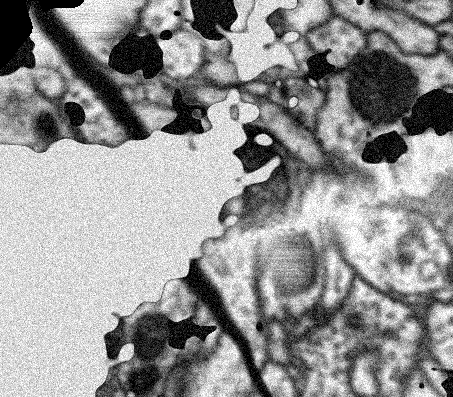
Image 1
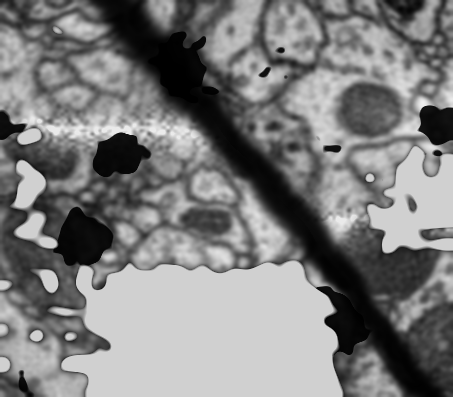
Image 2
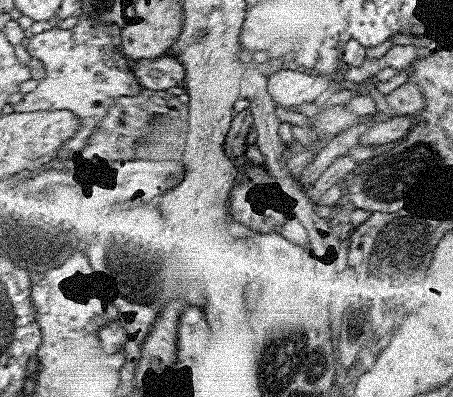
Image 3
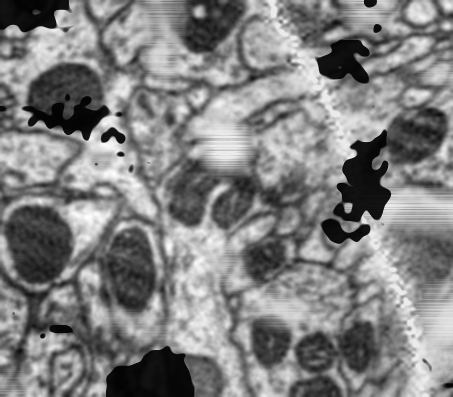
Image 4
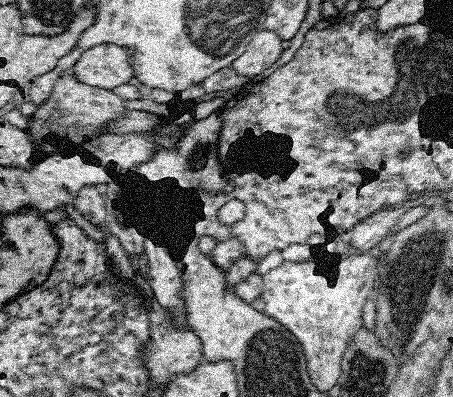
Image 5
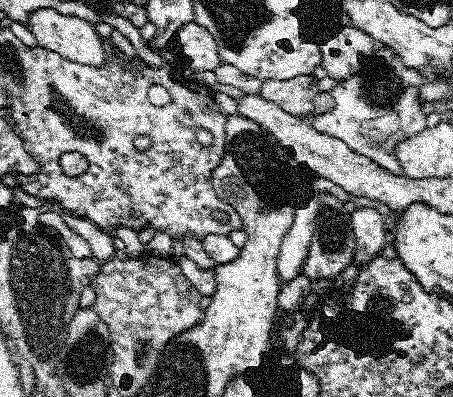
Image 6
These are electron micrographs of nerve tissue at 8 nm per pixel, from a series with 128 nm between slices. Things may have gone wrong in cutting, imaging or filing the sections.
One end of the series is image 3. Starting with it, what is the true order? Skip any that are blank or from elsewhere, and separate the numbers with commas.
3, 2, 4, 1, 6, 5

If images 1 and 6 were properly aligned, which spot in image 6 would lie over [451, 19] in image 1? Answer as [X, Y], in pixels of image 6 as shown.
[447, 18]

